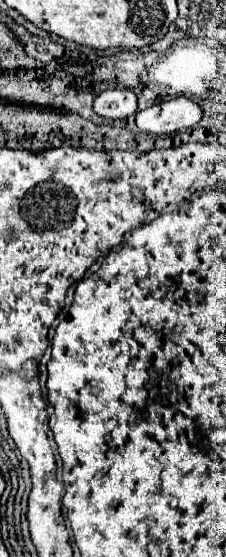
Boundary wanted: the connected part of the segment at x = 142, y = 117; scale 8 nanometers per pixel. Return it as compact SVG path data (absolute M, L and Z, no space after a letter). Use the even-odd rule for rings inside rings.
M176 97L170 101L162 101L144 111L136 113L136 125L140 131L170 135L182 129L194 127L202 119L202 109L188 97Z

